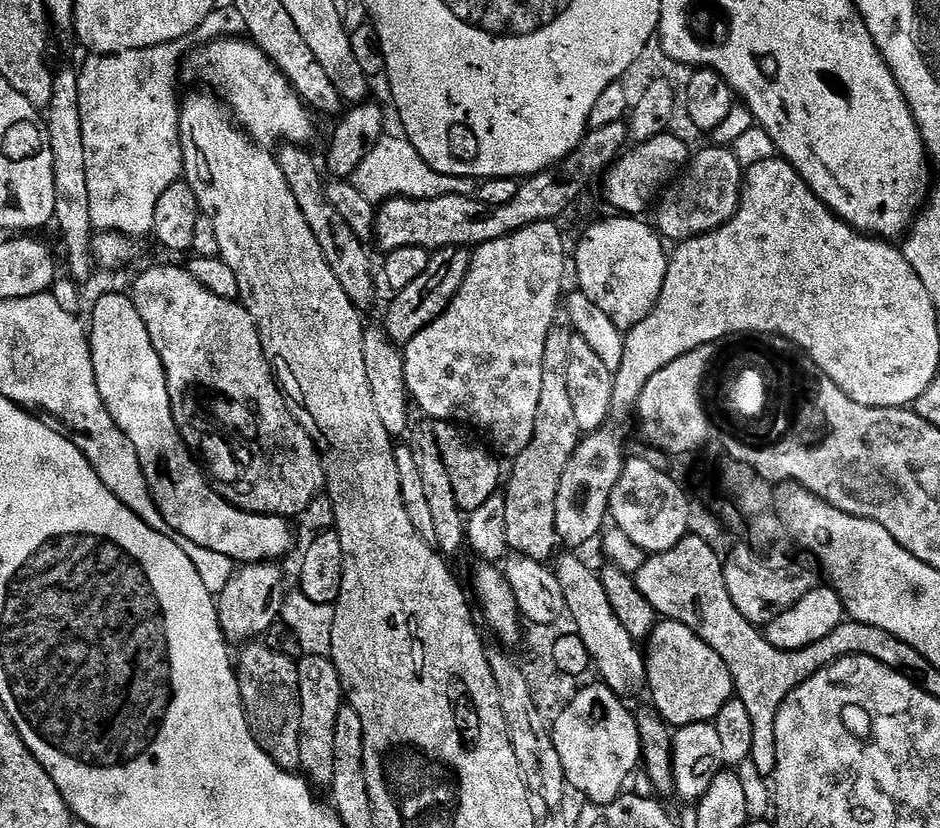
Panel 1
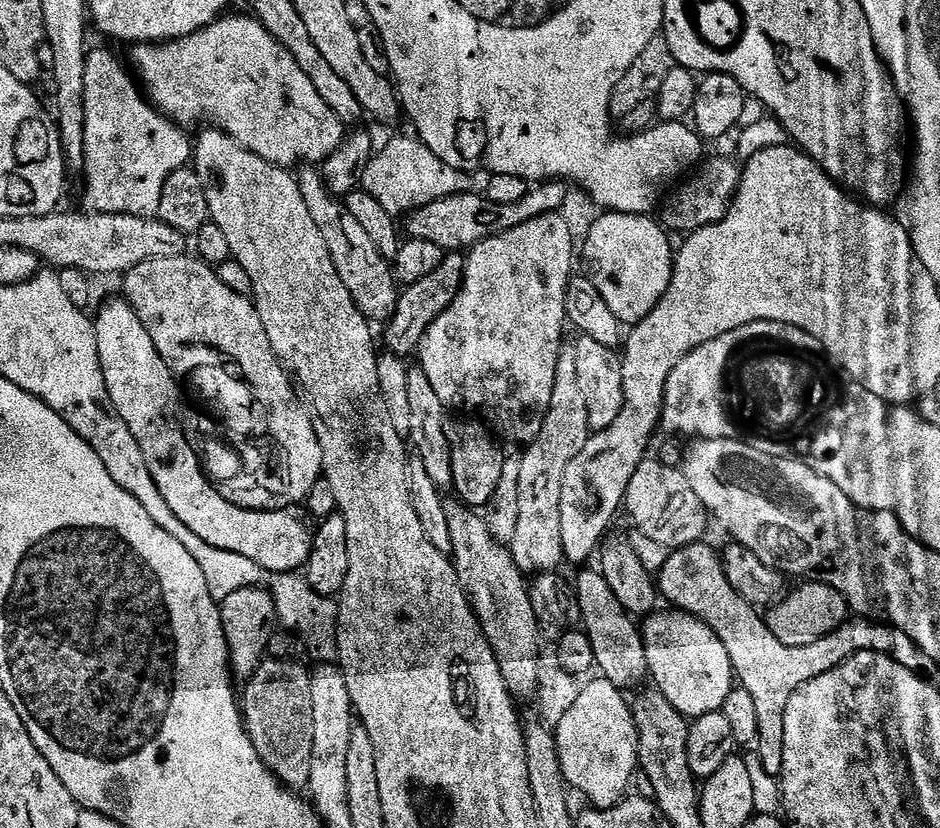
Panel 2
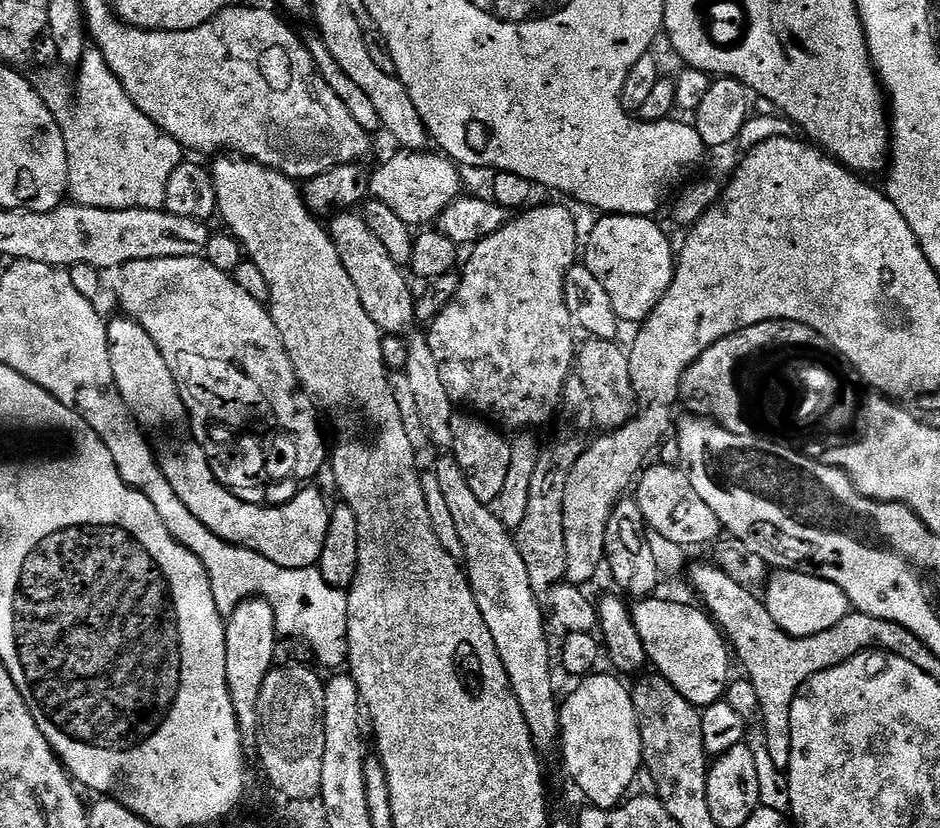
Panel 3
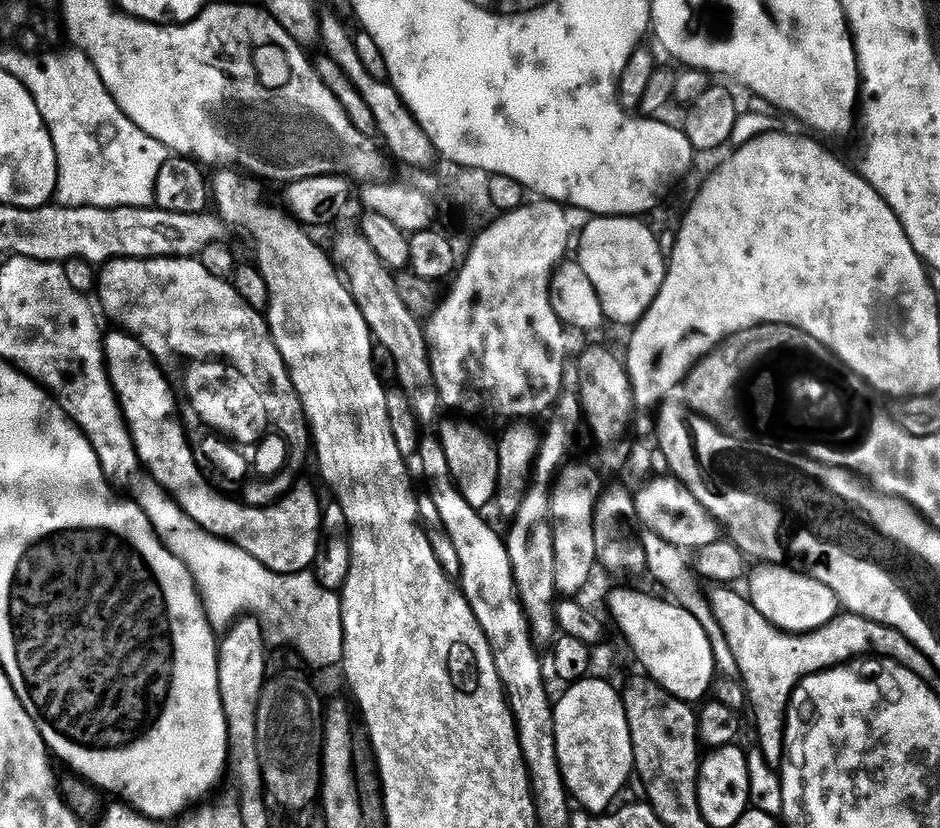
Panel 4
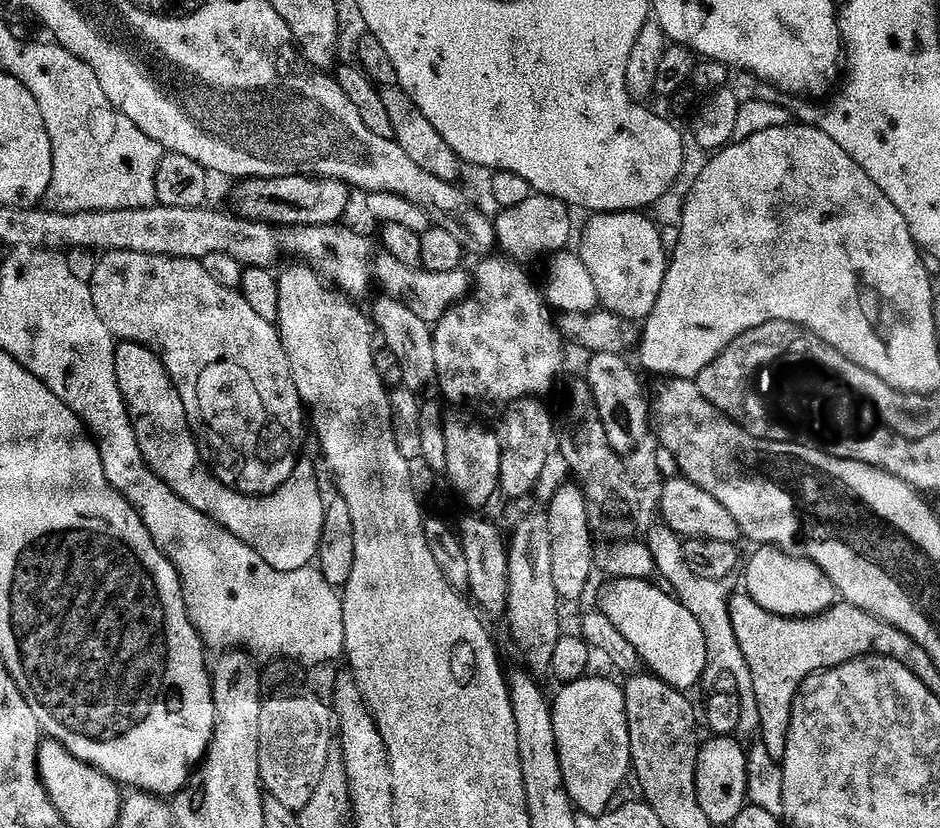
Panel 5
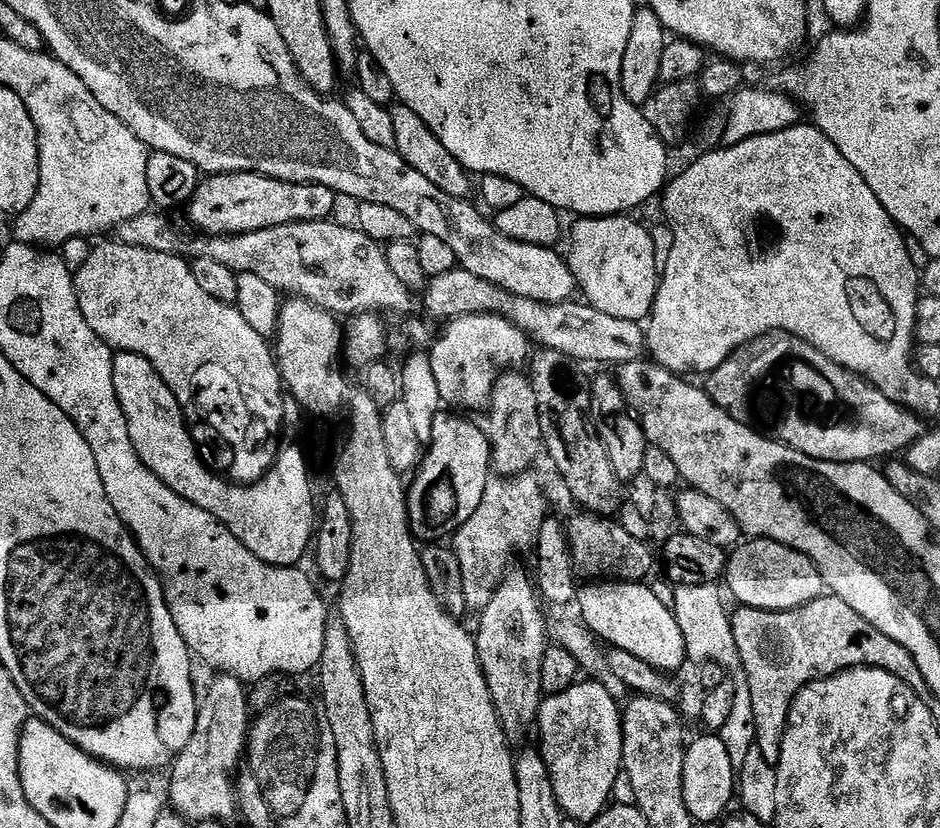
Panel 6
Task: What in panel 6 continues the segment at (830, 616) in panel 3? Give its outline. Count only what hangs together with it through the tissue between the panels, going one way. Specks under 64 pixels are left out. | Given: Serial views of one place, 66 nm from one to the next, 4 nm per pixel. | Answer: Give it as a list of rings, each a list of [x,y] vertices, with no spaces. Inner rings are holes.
[[[752,538],[747,542],[729,555],[726,569],[726,588],[732,591],[737,605],[761,608],[763,612],[785,612],[825,595],[824,575],[811,557],[776,540]]]

